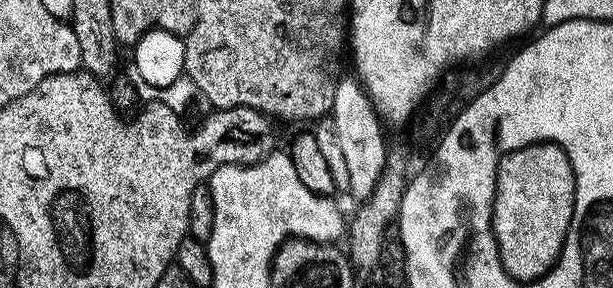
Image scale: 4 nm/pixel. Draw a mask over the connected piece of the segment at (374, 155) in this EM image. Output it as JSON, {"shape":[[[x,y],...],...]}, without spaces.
{"shape":[[[348,75],[341,76],[338,87],[335,88],[334,107],[330,114],[336,126],[339,146],[343,150],[343,157],[349,172],[349,196],[361,201],[373,193],[381,171],[387,161],[388,143],[382,133],[383,124],[376,113],[372,100],[359,80]]]}

